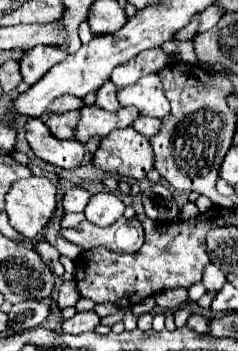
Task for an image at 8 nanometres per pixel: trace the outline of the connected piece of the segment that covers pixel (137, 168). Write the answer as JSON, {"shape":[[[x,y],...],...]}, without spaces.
{"shape":[[[133,127],[117,129],[101,141],[93,165],[107,173],[143,179],[153,169],[153,149],[149,139]]]}

